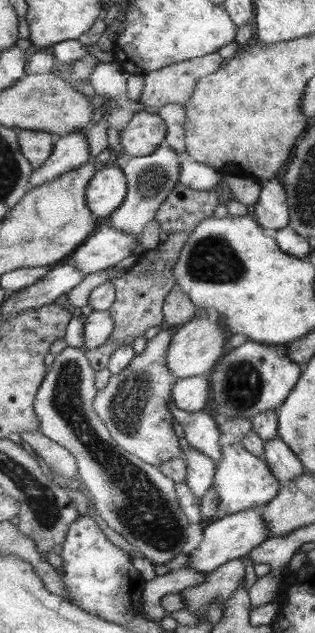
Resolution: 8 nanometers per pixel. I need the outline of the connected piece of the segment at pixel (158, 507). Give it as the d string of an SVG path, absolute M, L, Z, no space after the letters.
M68 345L54 356L54 363L46 371L46 377L36 393L33 408L40 420L40 431L74 455L86 493L90 493L98 516L106 521L106 525L120 533L134 549L144 553L146 559L154 563L154 567L163 565L181 553L187 542L186 529L190 524L182 508L178 507L178 497L174 491L175 481L166 477L159 466L138 459L112 439L92 406L96 393L95 372L86 358L85 349Z

